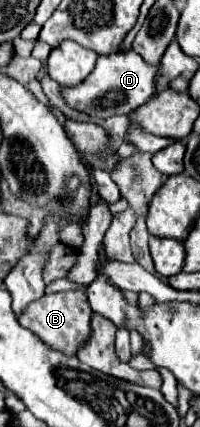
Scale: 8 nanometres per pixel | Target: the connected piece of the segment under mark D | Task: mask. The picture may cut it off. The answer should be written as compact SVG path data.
M117 51L113 55L99 57L87 81L79 83L75 89L63 87L63 95L73 109L85 111L87 115L97 115L97 117L129 115L155 93L159 69L161 65L147 63L137 51Z

